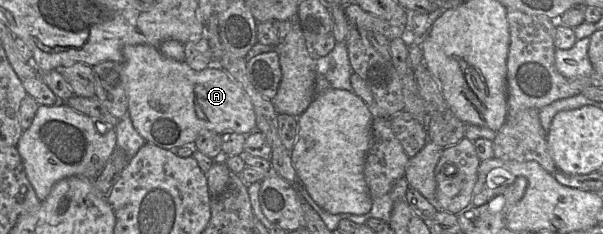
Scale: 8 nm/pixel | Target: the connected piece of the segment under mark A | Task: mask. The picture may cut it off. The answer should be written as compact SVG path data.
M123 47L123 69L127 78L128 114L134 128L145 139L161 148L176 148L193 143L202 131L240 133L256 130L252 102L242 86L217 64L194 70L185 61L164 56L158 47Z

